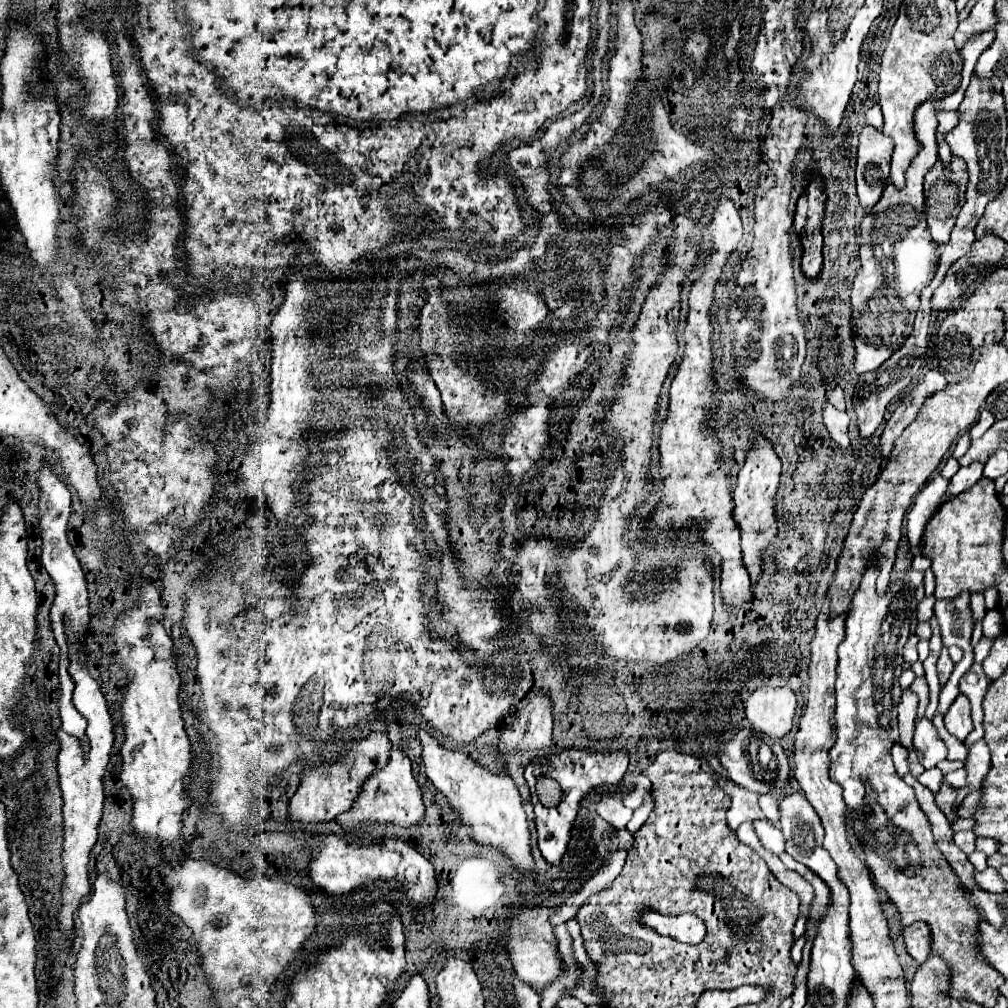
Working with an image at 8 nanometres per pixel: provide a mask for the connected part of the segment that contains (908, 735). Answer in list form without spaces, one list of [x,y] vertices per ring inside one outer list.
[[[904,689],[898,705],[898,721],[900,721],[898,743],[902,743],[908,749],[914,749],[912,737],[914,737],[914,725],[916,725],[916,709],[918,709],[918,695],[910,689]]]

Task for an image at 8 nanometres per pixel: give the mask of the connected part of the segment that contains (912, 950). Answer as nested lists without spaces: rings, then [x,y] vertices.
[[[916,921],[916,923],[908,925],[902,931],[902,937],[904,937],[904,947],[906,947],[908,955],[914,961],[924,963],[930,955],[930,929],[926,927],[926,923]]]

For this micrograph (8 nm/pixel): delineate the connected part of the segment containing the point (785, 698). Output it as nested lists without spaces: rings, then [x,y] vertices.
[[[758,687],[746,701],[746,717],[754,729],[782,739],[792,729],[796,697],[790,687]]]

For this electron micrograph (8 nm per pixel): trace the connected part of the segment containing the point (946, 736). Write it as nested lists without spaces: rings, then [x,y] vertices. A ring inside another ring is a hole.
[[[936,715],[932,723],[934,723],[934,727],[936,727],[936,731],[938,731],[940,739],[946,743],[948,759],[950,759],[950,761],[964,761],[964,759],[966,759],[966,755],[968,755],[968,749],[964,747],[964,743],[962,743],[962,741],[958,741],[958,739],[954,739],[954,737],[946,731],[944,721],[942,721],[942,717],[940,717],[940,715]]]

